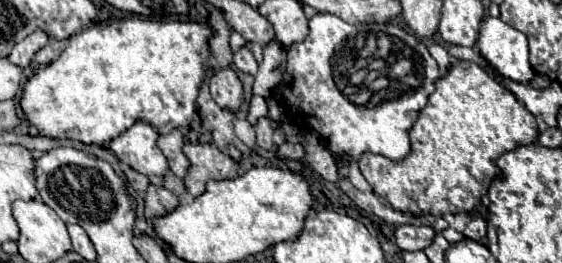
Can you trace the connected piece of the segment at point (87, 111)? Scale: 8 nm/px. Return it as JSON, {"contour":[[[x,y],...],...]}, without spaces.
{"contour":[[[122,18],[112,24],[94,24],[74,34],[66,50],[48,66],[42,66],[22,88],[22,110],[30,124],[34,124],[42,136],[70,138],[84,144],[106,146],[116,136],[126,132],[136,122],[146,122],[156,128],[158,134],[168,134],[174,128],[188,126],[196,112],[196,98],[200,84],[210,68],[208,40],[214,30],[208,22],[192,20],[146,20],[146,18]]]}

